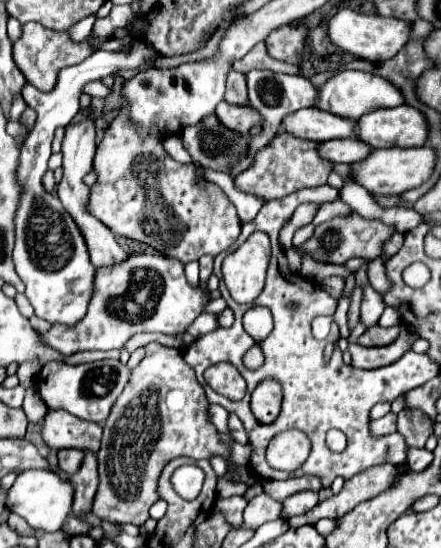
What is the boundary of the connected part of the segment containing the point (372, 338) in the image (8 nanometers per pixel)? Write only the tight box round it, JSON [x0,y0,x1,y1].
[359,326,397,346]

